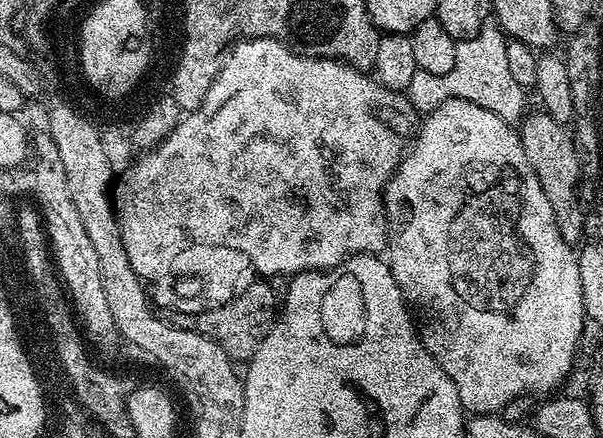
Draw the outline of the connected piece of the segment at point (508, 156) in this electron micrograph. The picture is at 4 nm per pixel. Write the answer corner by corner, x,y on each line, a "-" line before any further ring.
446,100
439,108
430,109
428,116
431,117
422,121
410,145
409,154
404,155
383,192
383,205
387,207
389,225
391,273
417,321
419,337
425,350
433,354
441,370
445,370
445,374
449,374
449,378
457,386
457,394
464,409
471,414
499,414
508,406
514,405
520,399
518,396
523,396
526,392
554,393
554,388
570,374
571,367
575,364
579,339
583,336
583,324
585,325
579,258
576,249
567,244
565,238
561,238
559,223
549,206
549,198
545,198
545,190
541,190
541,182
523,149
520,133
512,125
506,124
497,114
464,100

